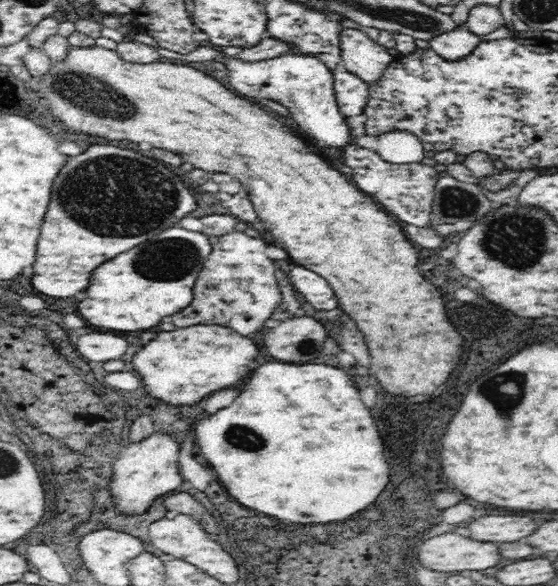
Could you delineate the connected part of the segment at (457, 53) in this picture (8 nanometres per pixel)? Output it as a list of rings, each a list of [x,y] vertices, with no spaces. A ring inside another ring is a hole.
[[[458,28],[454,32],[446,32],[446,34],[432,38],[430,46],[438,56],[442,56],[450,62],[456,62],[456,60],[462,60],[464,56],[472,54],[472,50],[480,44],[480,38],[482,36],[470,32],[468,28]]]

